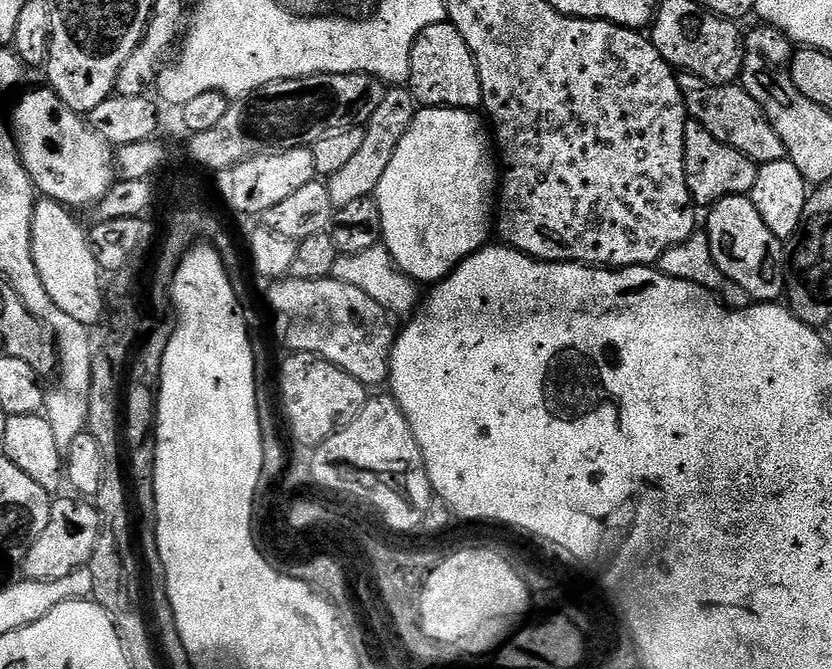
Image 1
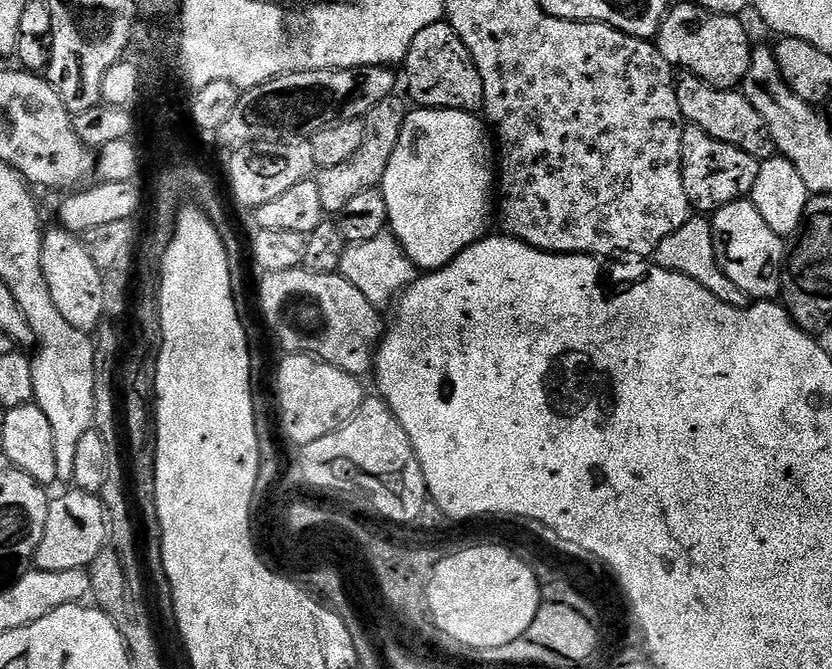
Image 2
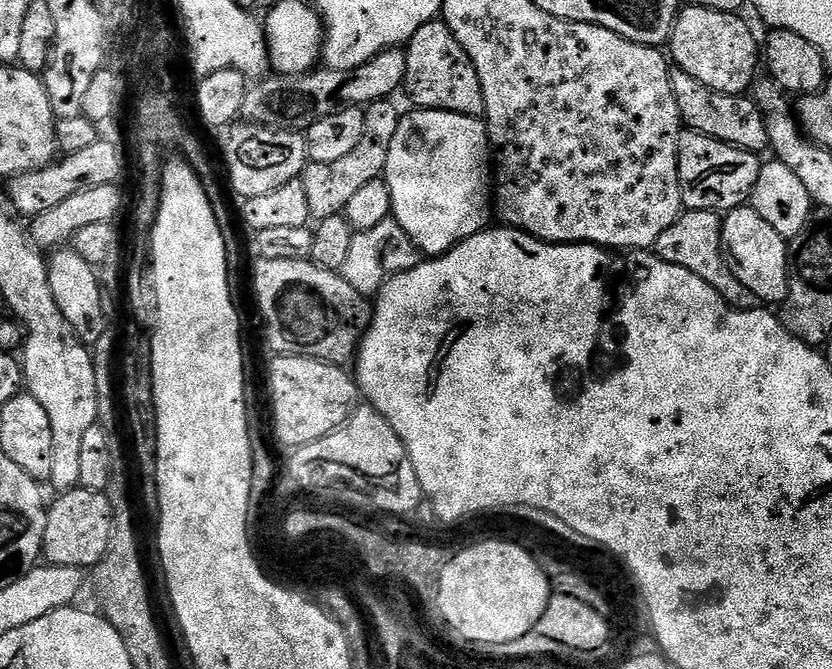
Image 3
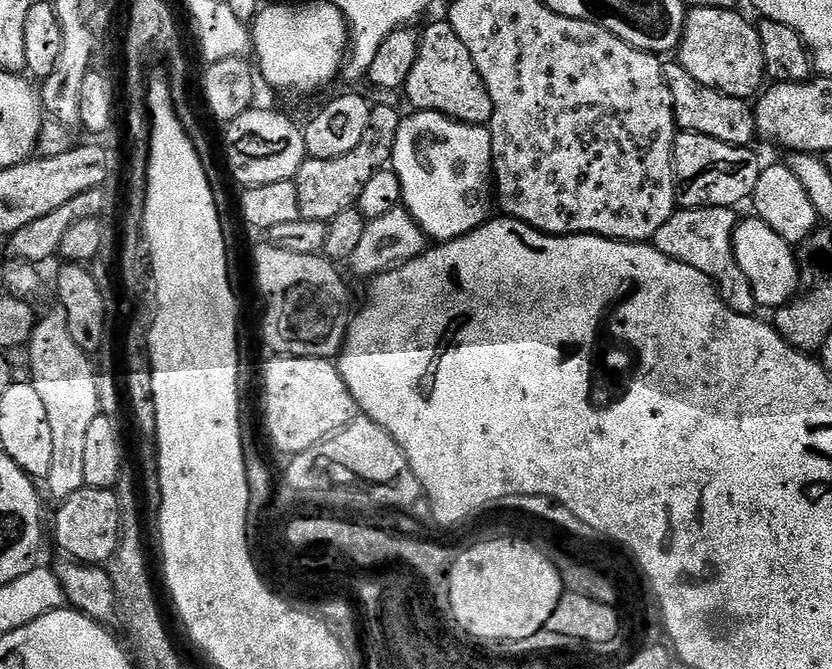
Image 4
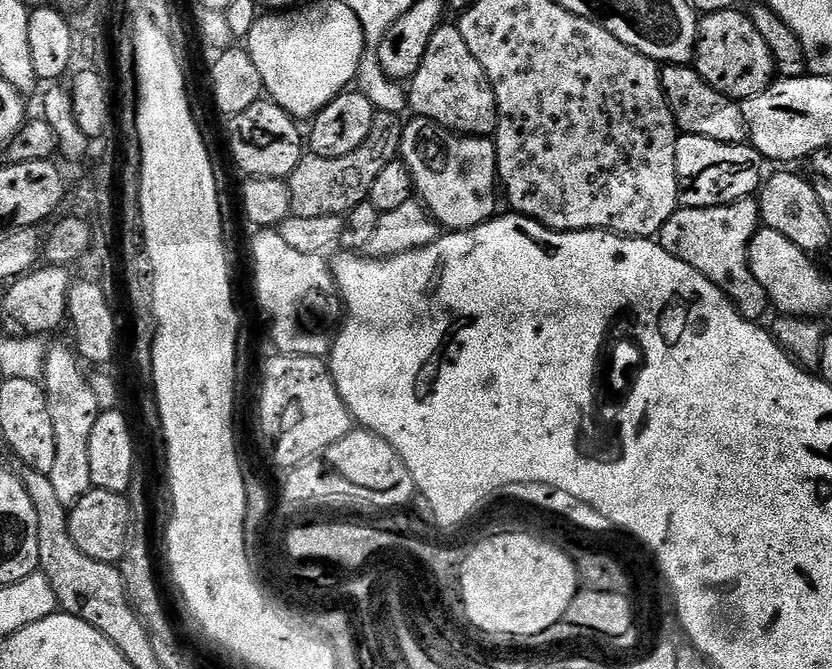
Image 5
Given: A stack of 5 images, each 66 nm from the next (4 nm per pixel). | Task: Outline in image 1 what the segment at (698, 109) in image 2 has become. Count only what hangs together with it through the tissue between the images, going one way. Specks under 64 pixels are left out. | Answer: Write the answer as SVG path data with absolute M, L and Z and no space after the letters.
M681 71L678 79L689 117L699 122L707 132L714 134L718 142L734 146L734 150L746 154L757 165L785 159L782 138L774 134L774 126L770 126L762 106L758 106L758 102L754 102L754 98L750 98L750 94L739 83L711 84L686 71Z

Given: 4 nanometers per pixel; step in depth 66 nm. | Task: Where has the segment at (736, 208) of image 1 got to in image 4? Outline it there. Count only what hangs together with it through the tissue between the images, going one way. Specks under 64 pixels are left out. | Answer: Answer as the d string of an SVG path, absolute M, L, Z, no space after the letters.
M759 218L741 219L732 236L732 245L738 266L754 290L754 298L761 309L775 310L784 307L797 295L800 288L800 265L796 262L793 245L787 244L766 222Z

